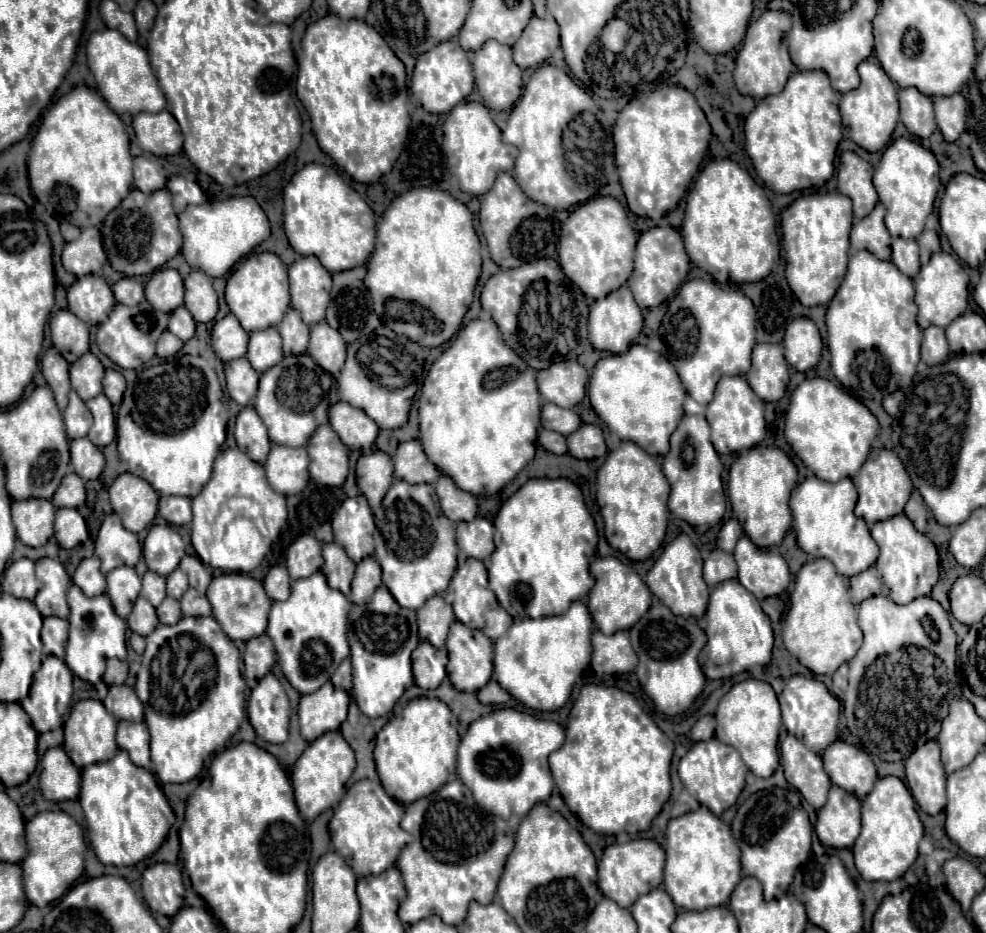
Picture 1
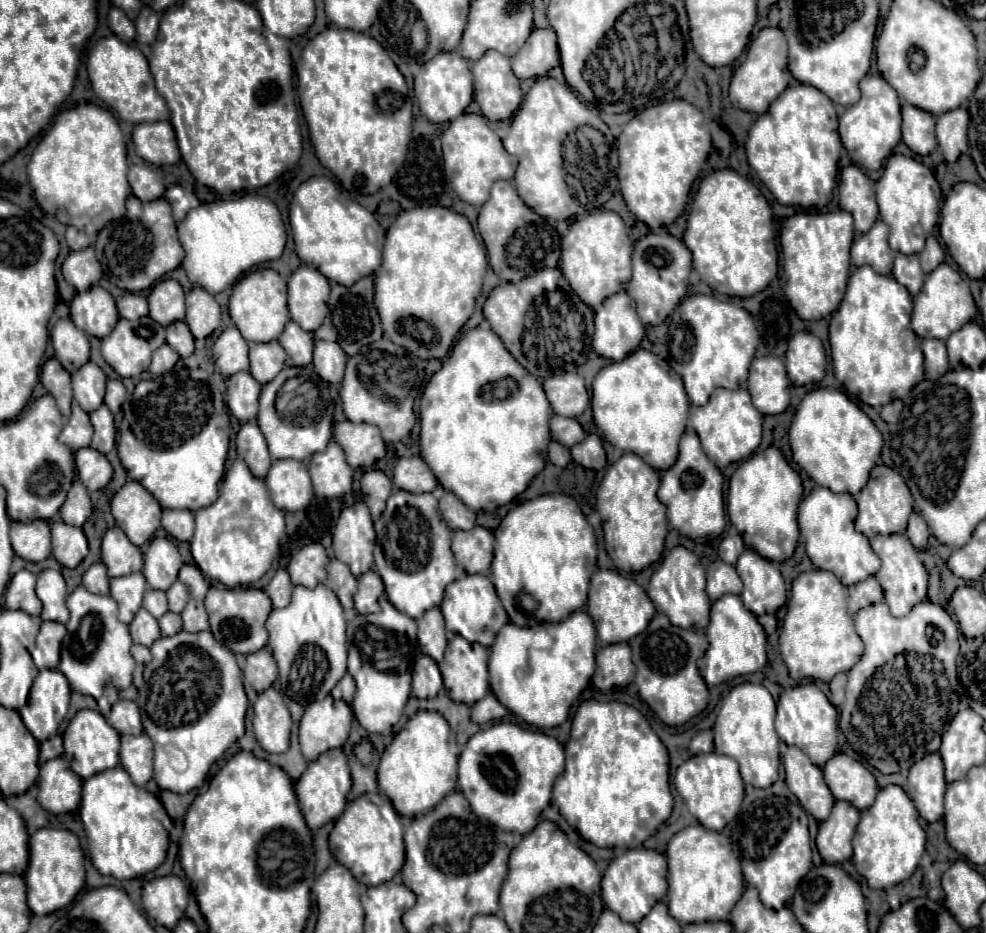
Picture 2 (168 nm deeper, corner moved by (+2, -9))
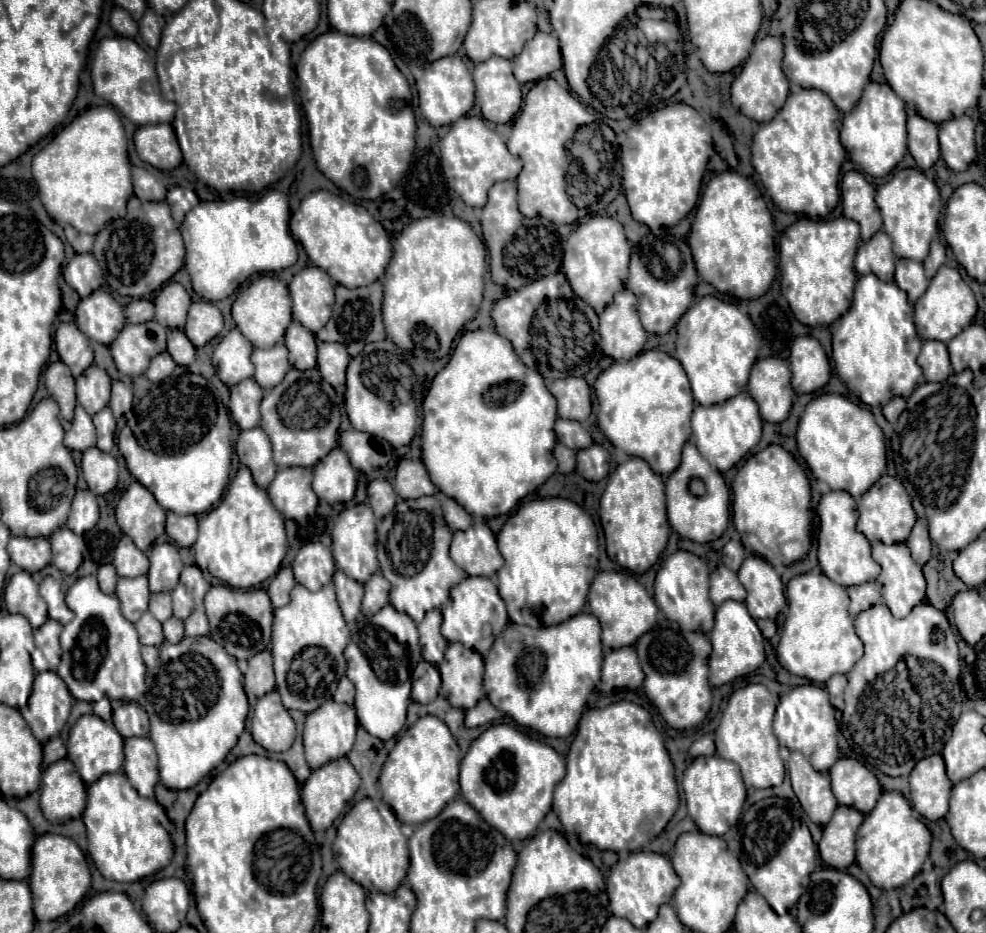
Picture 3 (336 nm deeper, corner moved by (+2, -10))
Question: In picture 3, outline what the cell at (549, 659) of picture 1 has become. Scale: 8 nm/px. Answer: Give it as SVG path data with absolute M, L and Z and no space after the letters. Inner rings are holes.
M578 613L564 623L540 629L510 623L496 637L490 653L484 658L483 687L490 703L512 717L518 725L534 729L544 737L568 737L576 729L588 697L600 681L600 667L600 625L592 613Z

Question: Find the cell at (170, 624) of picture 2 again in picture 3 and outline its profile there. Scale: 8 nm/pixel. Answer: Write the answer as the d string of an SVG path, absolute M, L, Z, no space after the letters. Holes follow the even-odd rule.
M176 617L164 621L164 637L168 643L178 643L184 637L184 623Z

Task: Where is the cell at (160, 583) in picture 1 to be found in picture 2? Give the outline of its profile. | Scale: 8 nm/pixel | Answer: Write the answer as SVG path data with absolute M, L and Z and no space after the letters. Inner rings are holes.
M148 588L144 592L144 604L142 604L154 618L160 618L162 614L168 612L168 602L166 602L166 592L162 590L152 590Z

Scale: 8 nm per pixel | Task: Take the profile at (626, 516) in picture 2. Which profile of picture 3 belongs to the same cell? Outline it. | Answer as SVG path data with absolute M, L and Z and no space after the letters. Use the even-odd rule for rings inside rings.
M630 457L618 465L600 499L600 519L606 535L608 557L636 575L646 573L660 559L670 537L662 477L638 457Z

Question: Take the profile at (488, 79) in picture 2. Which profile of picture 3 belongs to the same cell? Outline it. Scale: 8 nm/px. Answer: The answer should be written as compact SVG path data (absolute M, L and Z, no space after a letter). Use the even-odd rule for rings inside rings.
M490 57L474 67L476 105L492 123L508 123L522 105L520 83L512 75L512 61Z

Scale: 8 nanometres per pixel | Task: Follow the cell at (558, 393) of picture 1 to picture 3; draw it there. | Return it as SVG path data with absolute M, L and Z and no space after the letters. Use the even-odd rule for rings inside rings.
M566 377L562 381L554 381L548 389L558 401L558 415L562 419L588 419L592 411L592 391L582 377Z

